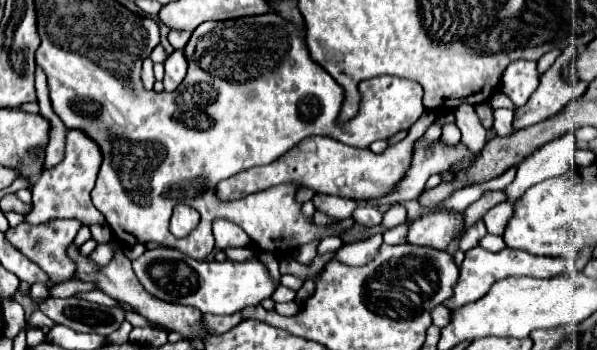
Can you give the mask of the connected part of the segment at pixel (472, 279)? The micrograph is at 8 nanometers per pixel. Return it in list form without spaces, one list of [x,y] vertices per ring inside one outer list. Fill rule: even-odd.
[[[480,246],[472,248],[470,252],[466,252],[466,258],[460,266],[460,278],[454,286],[454,294],[444,302],[446,308],[450,308],[452,312],[462,308],[464,304],[472,304],[476,300],[480,300],[494,282],[502,280],[502,278],[508,278],[508,276],[536,276],[536,278],[552,278],[560,272],[564,272],[564,264],[566,264],[566,258],[560,258],[560,256],[534,256],[534,254],[528,254],[524,250],[512,250],[512,248],[504,248],[500,252],[488,252]]]

